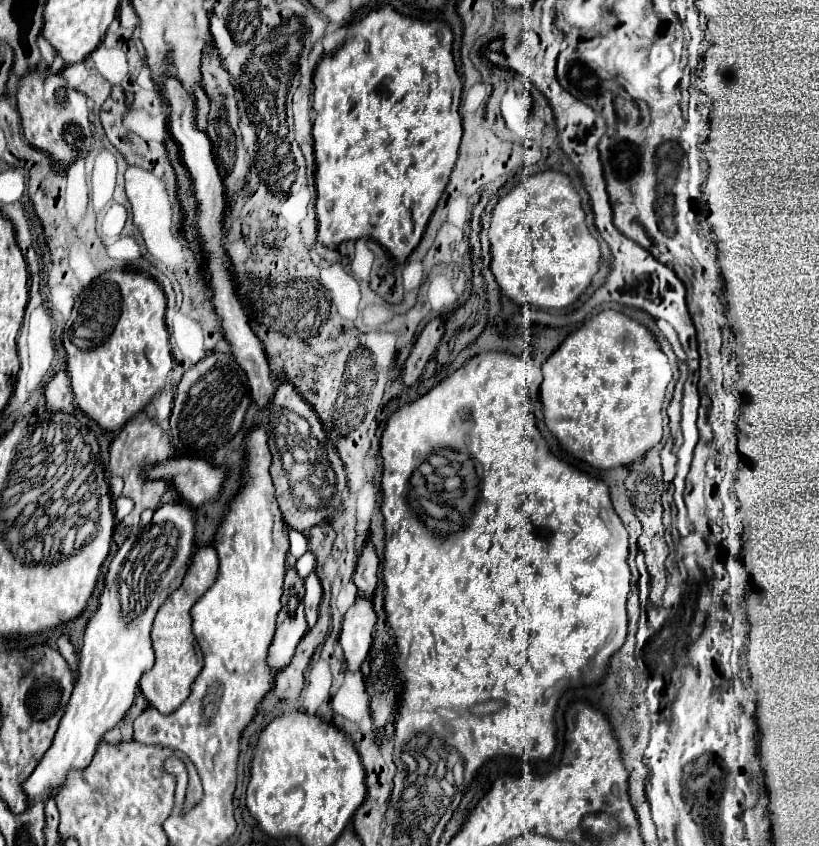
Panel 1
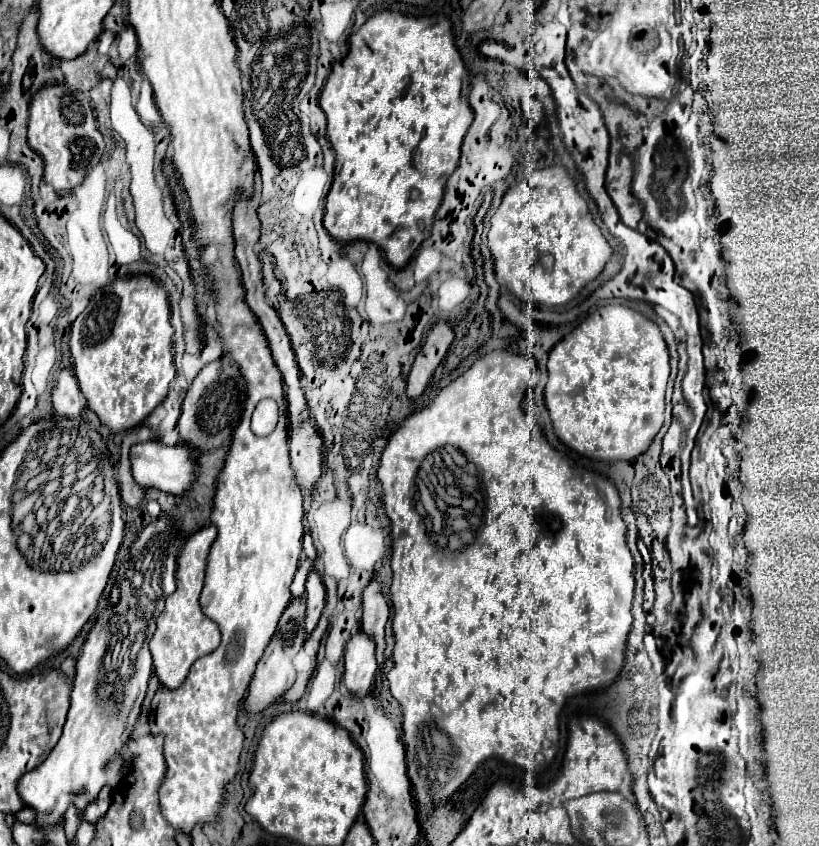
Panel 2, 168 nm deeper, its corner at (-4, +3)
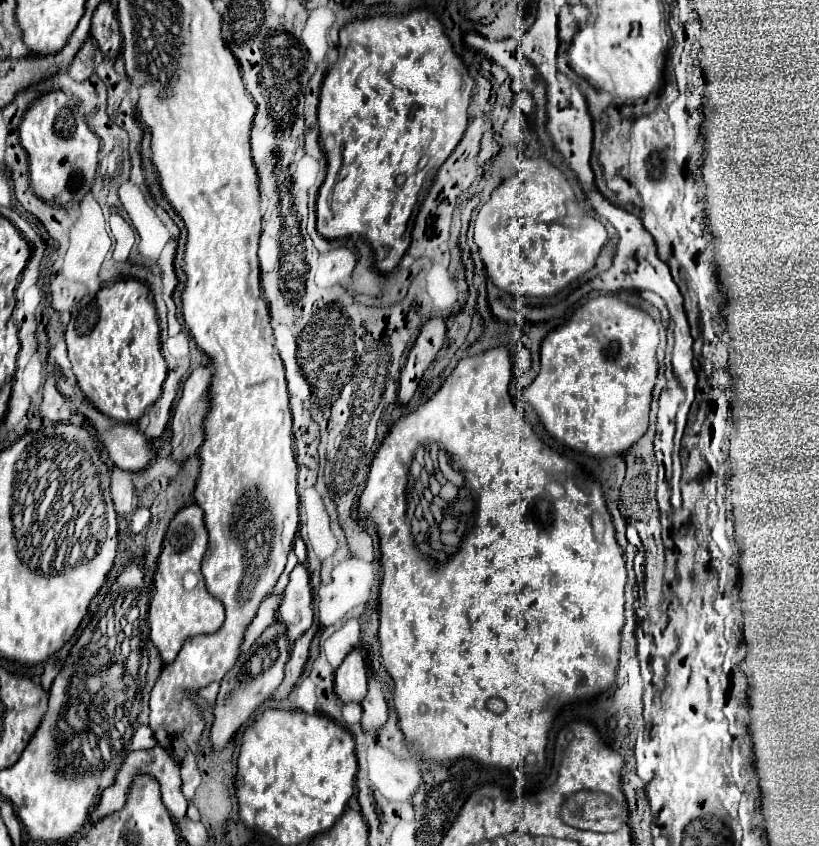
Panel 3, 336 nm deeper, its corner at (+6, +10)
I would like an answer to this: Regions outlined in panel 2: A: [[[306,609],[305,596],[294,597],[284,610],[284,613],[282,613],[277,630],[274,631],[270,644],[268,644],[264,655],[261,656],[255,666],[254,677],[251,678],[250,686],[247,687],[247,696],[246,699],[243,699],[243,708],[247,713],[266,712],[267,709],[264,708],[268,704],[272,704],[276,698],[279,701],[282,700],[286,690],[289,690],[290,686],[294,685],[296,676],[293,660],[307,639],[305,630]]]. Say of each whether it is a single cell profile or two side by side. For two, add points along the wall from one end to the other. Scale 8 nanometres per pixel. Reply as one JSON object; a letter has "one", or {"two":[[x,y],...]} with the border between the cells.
{"A":"one"}

